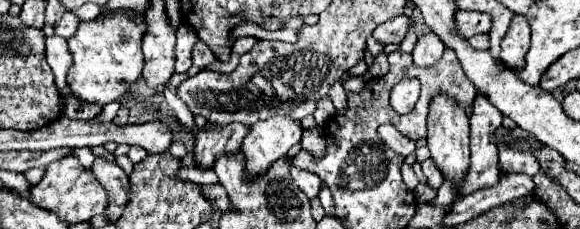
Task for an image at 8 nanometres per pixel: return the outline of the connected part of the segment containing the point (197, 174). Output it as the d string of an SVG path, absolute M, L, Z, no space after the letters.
M182 167L182 169L178 171L178 177L180 177L180 179L188 179L188 181L198 183L198 185L218 183L218 177L216 177L214 171L210 171L210 169L190 169L190 167Z

